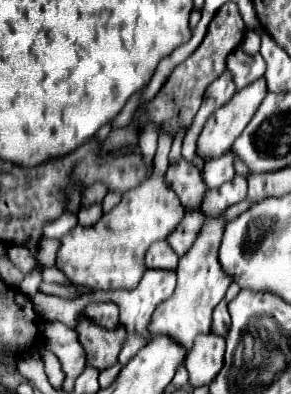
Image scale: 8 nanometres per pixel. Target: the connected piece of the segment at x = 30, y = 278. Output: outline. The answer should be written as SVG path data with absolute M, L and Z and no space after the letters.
M36 266L36 270L34 272L30 272L30 274L26 274L26 278L24 278L24 282L18 286L20 288L20 292L22 294L26 294L28 298L32 298L34 294L36 294L36 290L38 290L38 284L42 282L42 278L40 278L40 266Z

